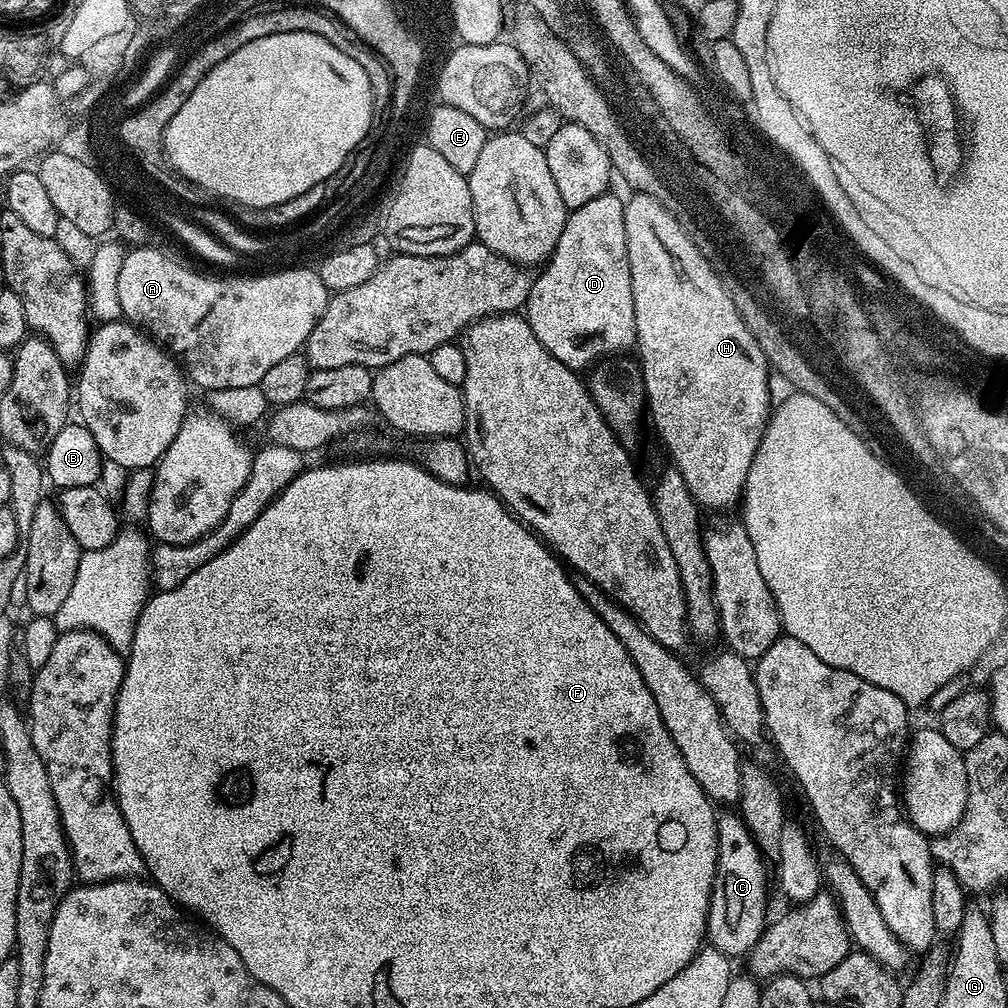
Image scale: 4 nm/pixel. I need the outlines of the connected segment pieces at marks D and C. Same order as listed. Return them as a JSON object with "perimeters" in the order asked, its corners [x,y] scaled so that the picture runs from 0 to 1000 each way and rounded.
{"perimeters":[[[[598,190],[593,196],[581,200],[581,204],[573,204],[564,209],[563,219],[562,224],[558,224],[552,246],[539,265],[531,271],[524,289],[524,298],[518,307],[526,327],[530,327],[530,335],[534,335],[534,339],[538,339],[544,350],[558,359],[558,363],[568,367],[586,366],[600,355],[622,350],[619,348],[626,346],[631,339],[629,288],[621,252],[620,199],[614,198],[609,190]]],[[[726,804],[719,806],[722,807],[719,810],[717,807],[712,813],[714,838],[710,877],[706,881],[700,929],[705,939],[716,942],[724,950],[731,950],[743,944],[760,923],[758,908],[762,905],[764,861],[735,811],[729,805],[726,807]]]]}

